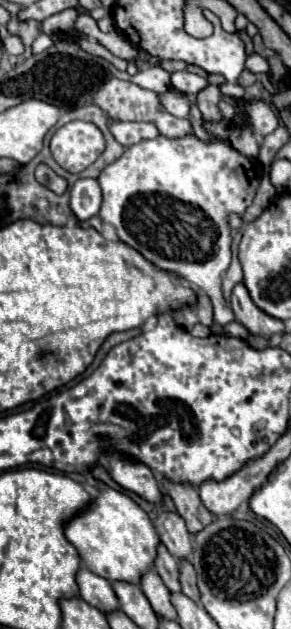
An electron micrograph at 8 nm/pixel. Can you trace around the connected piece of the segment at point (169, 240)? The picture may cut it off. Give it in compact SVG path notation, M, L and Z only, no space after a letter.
M224 120L216 124L214 136L218 140L206 144L192 138L170 140L158 136L154 140L142 140L130 148L112 164L108 164L98 176L102 188L102 208L100 218L104 224L112 224L122 242L138 250L146 260L150 260L156 268L168 270L186 278L196 288L204 290L212 298L214 306L214 324L224 326L234 320L230 304L224 300L220 282L224 272L230 266L230 228L228 214L242 214L254 200L256 194L256 166L238 154L228 142L224 142L230 134L230 122Z

